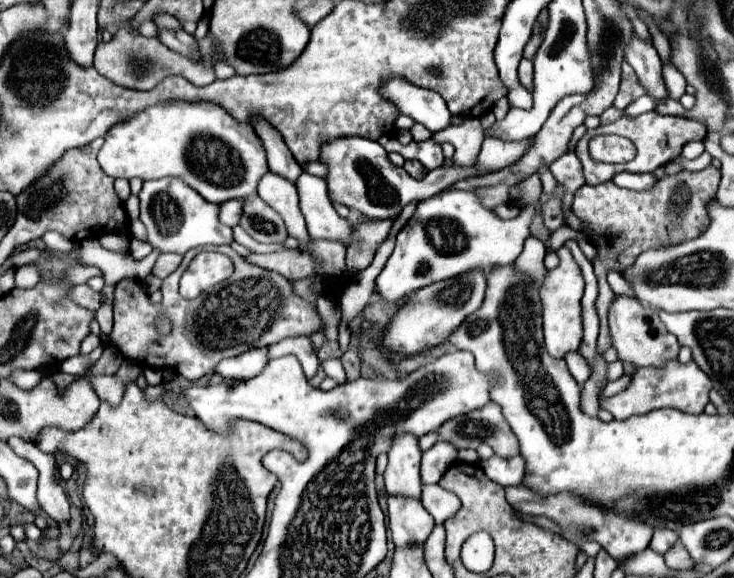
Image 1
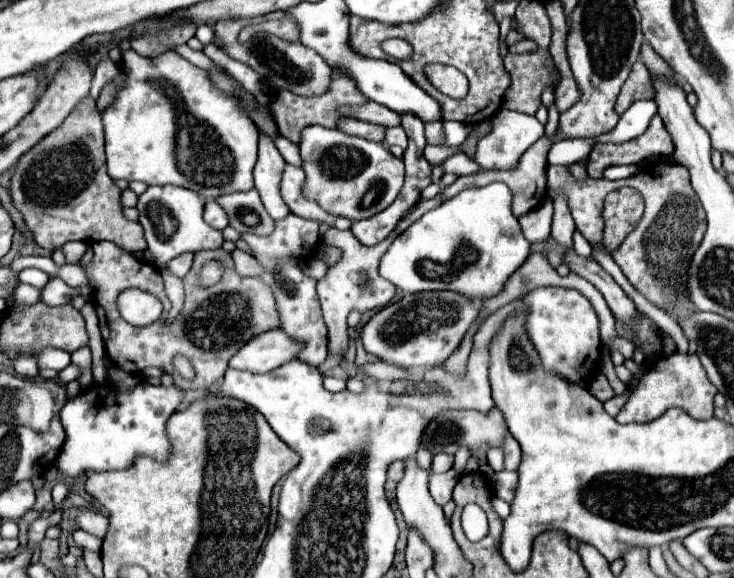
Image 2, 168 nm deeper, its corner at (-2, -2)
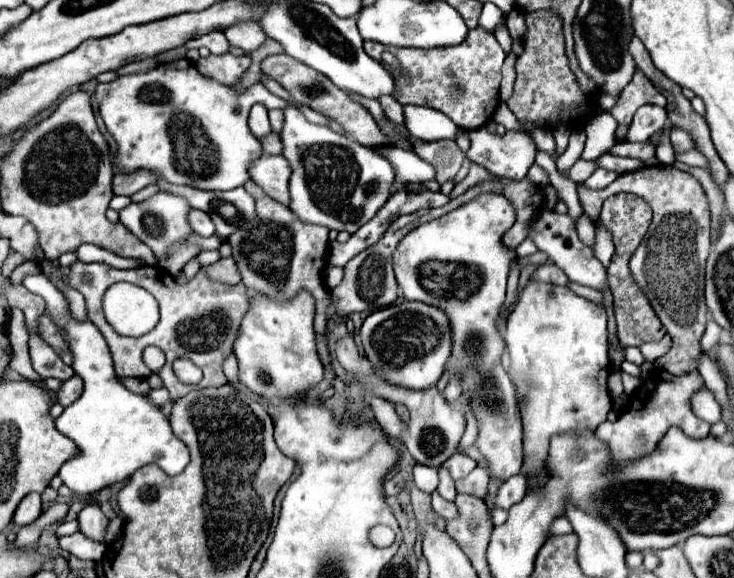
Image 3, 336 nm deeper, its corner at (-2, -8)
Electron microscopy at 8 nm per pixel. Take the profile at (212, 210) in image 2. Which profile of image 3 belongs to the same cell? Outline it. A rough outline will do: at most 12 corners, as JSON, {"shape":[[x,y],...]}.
{"shape":[[191,209],[189,223],[201,237],[211,237],[215,225],[205,211]]}

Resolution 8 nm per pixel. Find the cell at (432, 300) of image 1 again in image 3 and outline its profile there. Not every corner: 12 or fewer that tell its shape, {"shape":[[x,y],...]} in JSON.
{"shape":[[403,301],[361,327],[389,383],[427,389],[451,357],[445,311]]}

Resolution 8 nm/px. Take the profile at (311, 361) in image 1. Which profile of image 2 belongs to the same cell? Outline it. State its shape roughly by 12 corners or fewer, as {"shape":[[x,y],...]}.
{"shape":[[293,213],[273,233],[243,233],[263,267],[299,361],[327,359],[317,281],[299,257],[319,251],[319,221]]}

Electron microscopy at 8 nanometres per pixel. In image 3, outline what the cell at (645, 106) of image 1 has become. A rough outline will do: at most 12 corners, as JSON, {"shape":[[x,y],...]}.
{"shape":[[643,105],[629,125],[627,141],[643,143],[667,125],[663,107]]}

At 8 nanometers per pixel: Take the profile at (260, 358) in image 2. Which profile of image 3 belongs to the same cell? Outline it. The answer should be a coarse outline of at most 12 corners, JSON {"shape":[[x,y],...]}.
{"shape":[[249,291],[239,381],[291,397],[323,379],[313,297]]}

